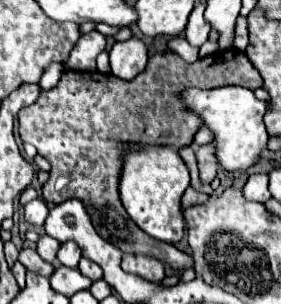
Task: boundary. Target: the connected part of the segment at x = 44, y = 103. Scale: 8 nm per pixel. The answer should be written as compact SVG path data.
M226 50L226 52L216 52L212 56L200 58L194 64L186 64L178 54L174 52L164 52L164 54L154 54L148 60L148 66L142 74L138 74L134 80L118 80L112 74L100 74L100 72L76 72L76 70L66 70L58 82L56 88L52 90L42 90L38 100L22 108L18 112L20 120L20 138L22 142L34 144L38 154L44 156L52 168L50 168L50 178L42 186L42 198L50 204L64 202L68 198L78 198L86 204L92 224L96 232L120 248L124 254L146 254L152 258L158 258L172 270L180 272L186 268L194 268L194 260L190 254L178 250L174 244L160 242L146 232L142 232L126 214L126 210L120 204L118 198L118 142L142 142L142 144L166 144L166 146L188 146L192 144L192 138L196 130L202 126L202 122L196 116L190 116L176 98L182 88L188 86L198 86L198 88L216 88L216 86L228 86L228 84L250 84L252 90L262 86L262 78L258 76L258 70L248 62L244 52L238 50Z

